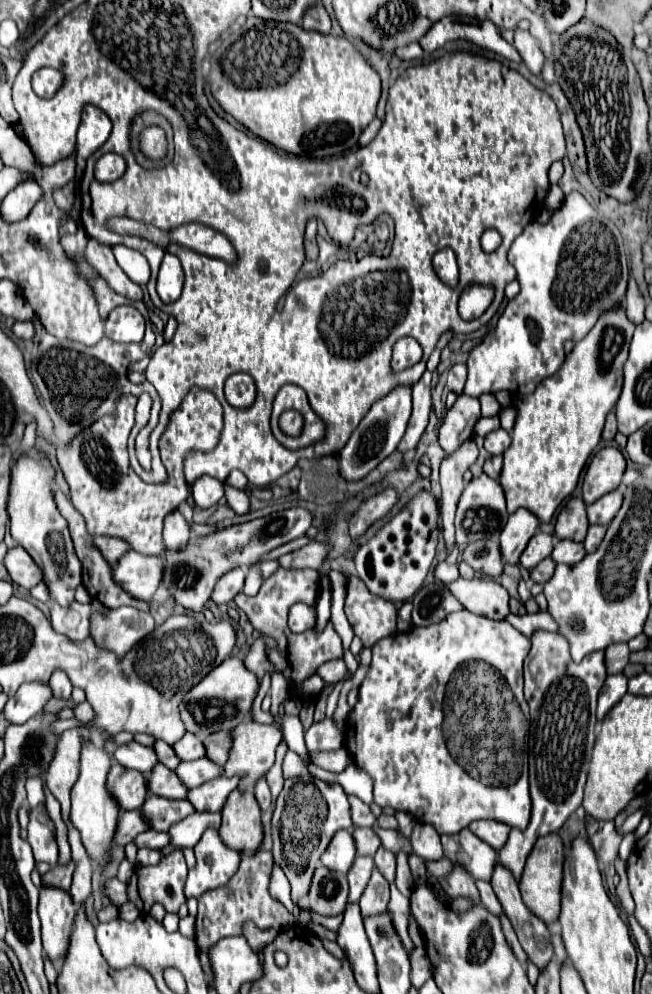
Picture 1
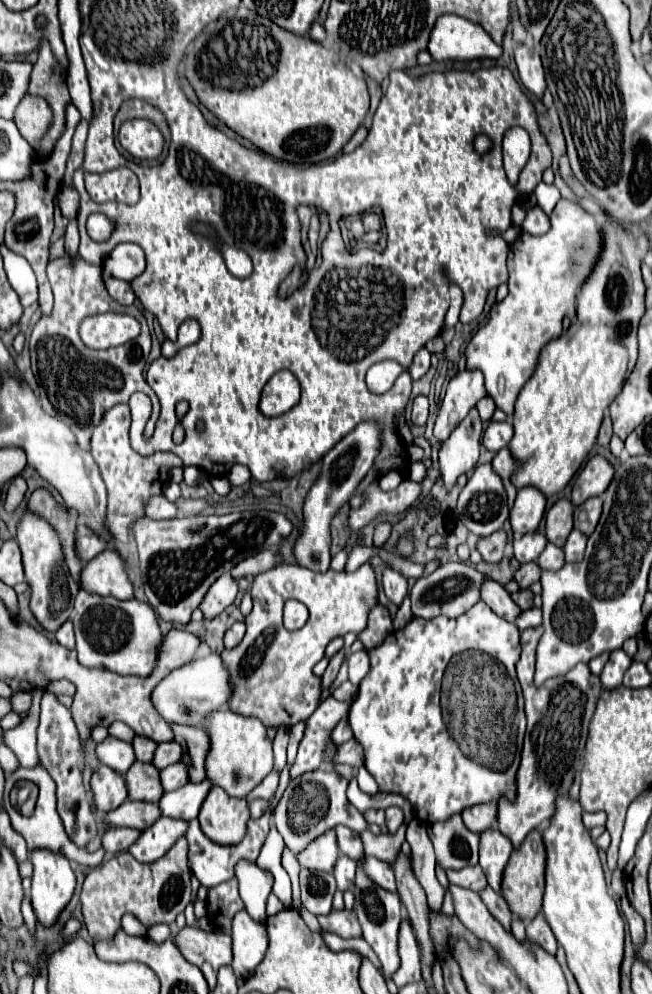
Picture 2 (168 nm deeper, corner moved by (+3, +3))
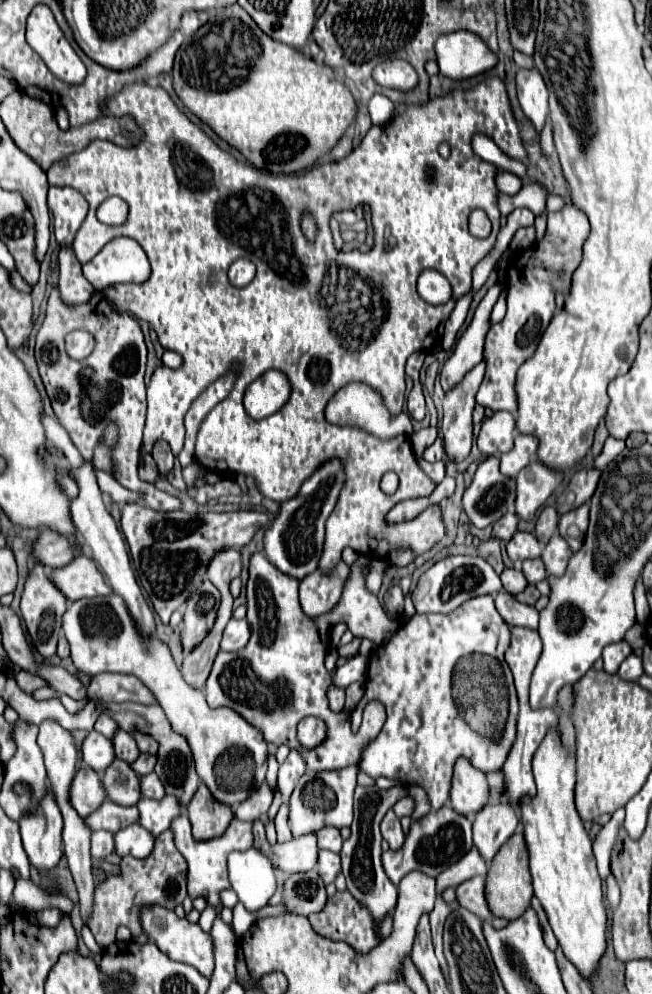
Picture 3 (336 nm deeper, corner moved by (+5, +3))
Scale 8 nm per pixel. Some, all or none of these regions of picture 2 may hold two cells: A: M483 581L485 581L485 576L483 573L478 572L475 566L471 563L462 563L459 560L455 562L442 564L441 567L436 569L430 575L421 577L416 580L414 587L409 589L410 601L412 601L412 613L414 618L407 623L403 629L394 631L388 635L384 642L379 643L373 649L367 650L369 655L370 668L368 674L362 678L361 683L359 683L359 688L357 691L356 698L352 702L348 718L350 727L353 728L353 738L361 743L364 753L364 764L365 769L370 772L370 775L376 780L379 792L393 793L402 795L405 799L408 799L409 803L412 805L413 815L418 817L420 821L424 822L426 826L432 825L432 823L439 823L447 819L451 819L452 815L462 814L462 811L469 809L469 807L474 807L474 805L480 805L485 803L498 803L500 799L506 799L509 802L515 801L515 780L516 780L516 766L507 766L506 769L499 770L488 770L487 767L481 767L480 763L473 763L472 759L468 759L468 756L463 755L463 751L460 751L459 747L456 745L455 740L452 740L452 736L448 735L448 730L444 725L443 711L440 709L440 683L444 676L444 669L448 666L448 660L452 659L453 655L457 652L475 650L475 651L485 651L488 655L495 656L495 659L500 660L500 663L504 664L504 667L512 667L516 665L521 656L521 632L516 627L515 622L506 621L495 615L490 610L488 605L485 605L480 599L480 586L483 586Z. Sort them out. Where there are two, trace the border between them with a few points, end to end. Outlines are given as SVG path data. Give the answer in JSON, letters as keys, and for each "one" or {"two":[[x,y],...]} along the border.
{"A":{"two":[[480,601],[475,602],[457,616],[438,615],[429,619],[414,616]]}}

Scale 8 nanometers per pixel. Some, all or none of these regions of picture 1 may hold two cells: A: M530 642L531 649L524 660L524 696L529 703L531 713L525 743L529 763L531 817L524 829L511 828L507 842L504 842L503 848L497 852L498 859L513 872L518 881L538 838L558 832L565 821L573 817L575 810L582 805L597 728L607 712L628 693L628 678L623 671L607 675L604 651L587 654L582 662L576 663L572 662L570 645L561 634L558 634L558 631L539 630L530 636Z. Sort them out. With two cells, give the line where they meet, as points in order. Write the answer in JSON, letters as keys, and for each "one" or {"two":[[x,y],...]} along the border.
{"A":{"two":[[608,675],[604,679],[597,695],[595,714],[599,723]]}}

